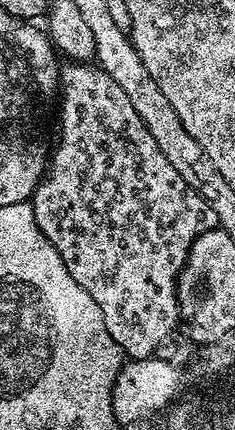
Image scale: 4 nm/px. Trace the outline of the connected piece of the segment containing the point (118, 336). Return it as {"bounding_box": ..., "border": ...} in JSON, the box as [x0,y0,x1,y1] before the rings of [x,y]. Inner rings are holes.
{"bounding_box":[29,122,219,360],"border":[[[145,122],[139,123],[139,160],[123,160],[123,168],[99,168],[91,160],[91,152],[79,152],[79,148],[52,151],[45,178],[40,180],[29,203],[41,234],[61,254],[61,262],[73,274],[77,286],[101,306],[105,330],[109,330],[120,353],[135,360],[154,357],[171,331],[181,324],[180,289],[175,288],[175,283],[180,283],[187,251],[198,236],[218,228],[219,219],[213,214],[213,206],[173,170],[169,158],[153,142]]]}

